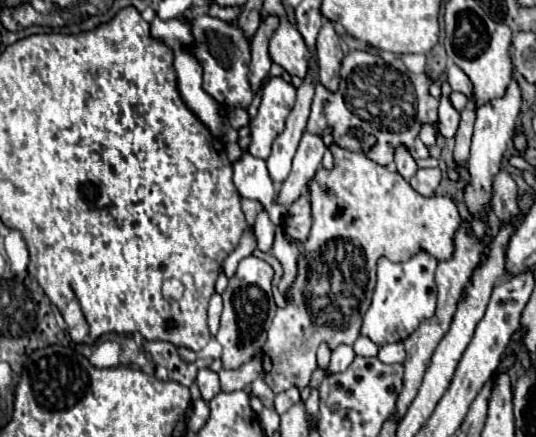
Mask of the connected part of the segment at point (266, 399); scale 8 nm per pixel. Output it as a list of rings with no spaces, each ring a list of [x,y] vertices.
[[[255,379],[255,381],[251,383],[251,393],[253,393],[255,397],[259,397],[265,407],[273,407],[273,397],[275,397],[275,395],[271,393],[271,389],[267,387],[267,383],[265,383],[263,379]]]

